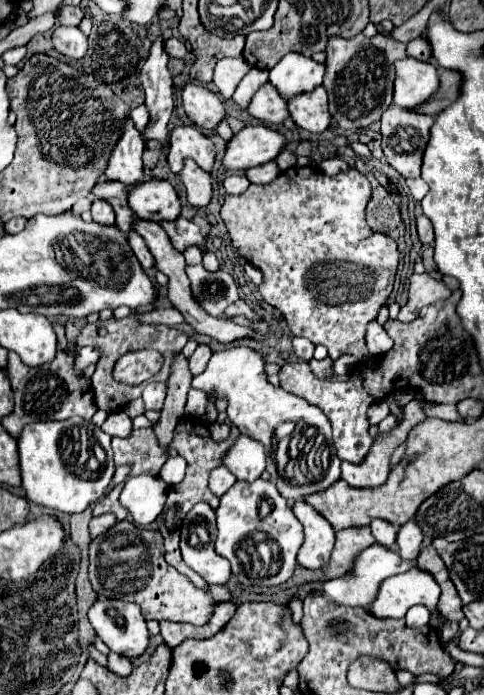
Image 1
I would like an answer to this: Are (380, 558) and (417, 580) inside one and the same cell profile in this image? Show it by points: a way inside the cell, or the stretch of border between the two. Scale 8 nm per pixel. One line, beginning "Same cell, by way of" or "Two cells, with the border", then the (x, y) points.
Two cells, with the border (366, 608), (369, 604), (372, 604), (372, 601), (375, 601), (380, 583), (384, 579), (407, 573), (410, 569), (417, 566)

